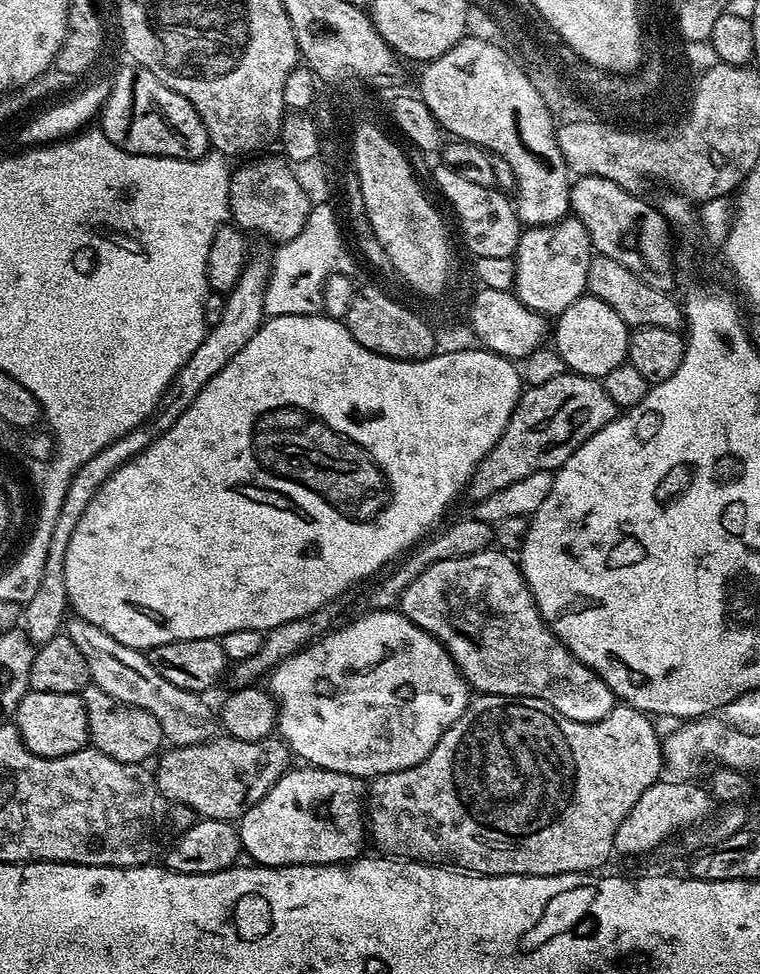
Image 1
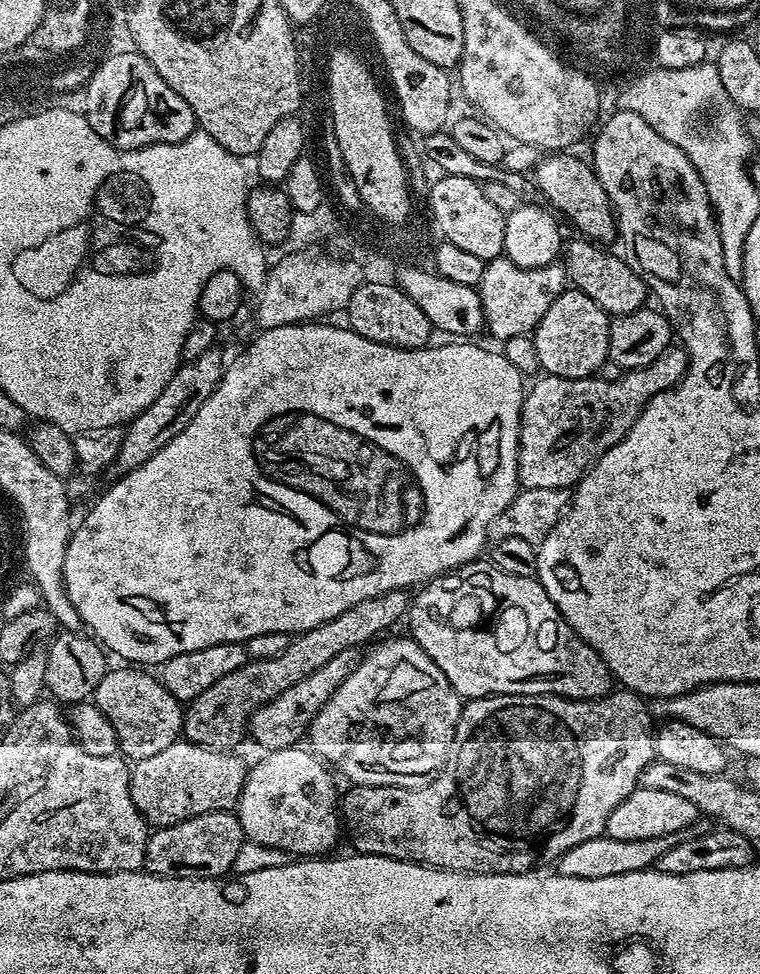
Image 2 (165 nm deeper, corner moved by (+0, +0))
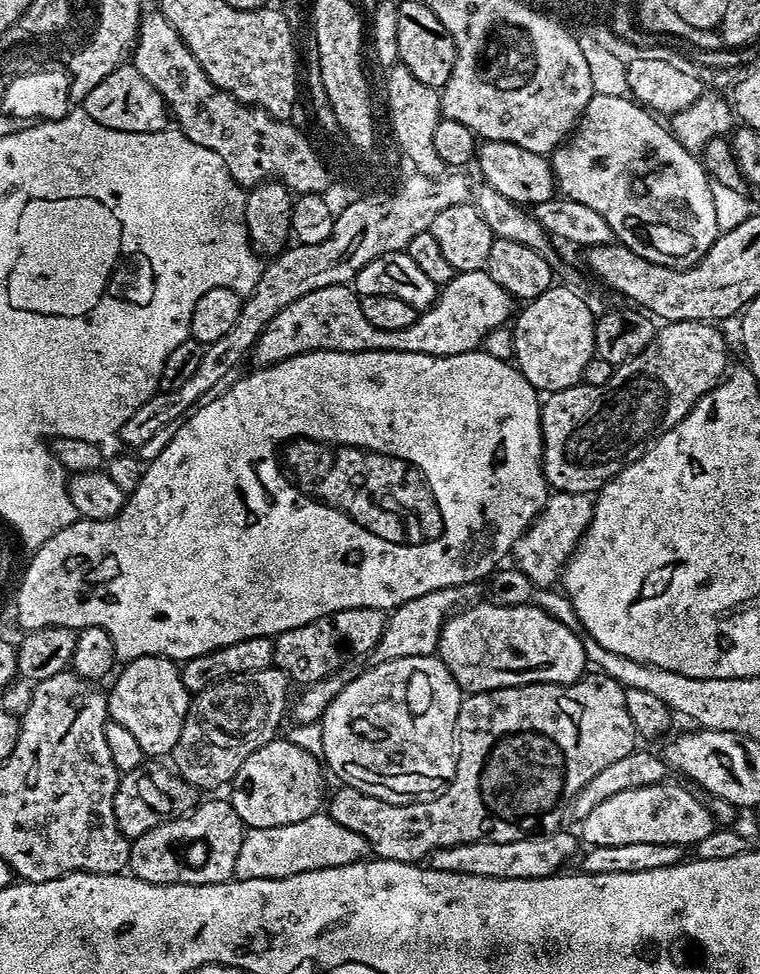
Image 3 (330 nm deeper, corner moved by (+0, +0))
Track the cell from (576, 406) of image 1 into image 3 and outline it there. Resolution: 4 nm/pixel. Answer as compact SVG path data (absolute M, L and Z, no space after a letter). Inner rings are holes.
M673 320L665 323L663 326L655 329L655 336L652 341L641 350L640 353L634 354L623 364L615 365L612 369L612 377L608 384L604 384L601 388L598 386L590 386L586 383L578 383L570 386L566 390L558 390L557 392L547 393L543 397L540 406L540 429L542 430L542 462L544 463L544 477L548 483L549 489L558 492L587 492L595 494L600 491L602 485L613 476L620 473L620 469L624 467L627 460L636 460L644 453L645 445L649 443L657 434L664 431L665 428L672 428L686 416L690 409L695 406L698 398L702 398L724 379L729 371L728 364L728 344L724 341L724 336L719 332L715 323L707 320Z

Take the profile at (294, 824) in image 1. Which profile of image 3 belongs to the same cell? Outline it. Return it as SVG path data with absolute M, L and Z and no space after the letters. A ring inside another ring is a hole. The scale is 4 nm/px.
M283 738L271 740L266 746L254 750L254 754L242 762L238 774L232 779L232 809L248 828L285 828L317 815L326 791L325 773L321 761L317 757L316 760L300 744L291 744Z

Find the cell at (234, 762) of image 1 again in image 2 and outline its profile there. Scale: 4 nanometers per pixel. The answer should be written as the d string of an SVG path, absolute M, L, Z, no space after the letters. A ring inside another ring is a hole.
M183 738L154 758L135 761L131 769L132 797L149 825L177 824L207 812L227 812L240 803L250 768L232 750L207 748Z

